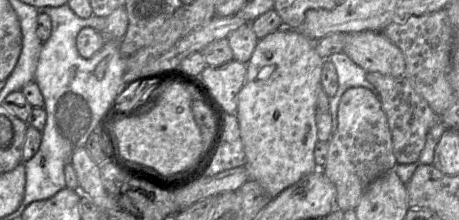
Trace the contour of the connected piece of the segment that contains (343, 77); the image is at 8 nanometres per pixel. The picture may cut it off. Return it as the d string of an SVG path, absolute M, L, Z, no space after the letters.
M345 53L332 54L330 60L336 69L338 76L338 88L333 97L329 99L329 112L332 117L331 137L337 130L337 112L340 99L344 92L352 87L365 87L372 91L378 97L378 91L367 78L367 72L358 66L348 55Z

